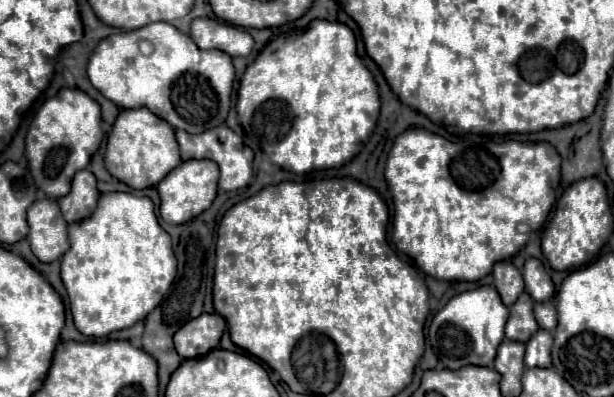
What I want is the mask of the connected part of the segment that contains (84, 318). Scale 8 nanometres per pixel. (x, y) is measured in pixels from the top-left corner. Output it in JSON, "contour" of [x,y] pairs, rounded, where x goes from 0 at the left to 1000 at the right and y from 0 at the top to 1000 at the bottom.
{"contour":[[[207,484],[164,489],[155,534],[135,559],[112,569],[116,625],[99,650],[99,705],[106,715],[122,826],[151,851],[178,846],[181,836],[217,821],[259,771],[265,746],[282,715],[288,655],[279,630],[275,589],[259,569],[249,509],[243,499],[226,499]]]}

